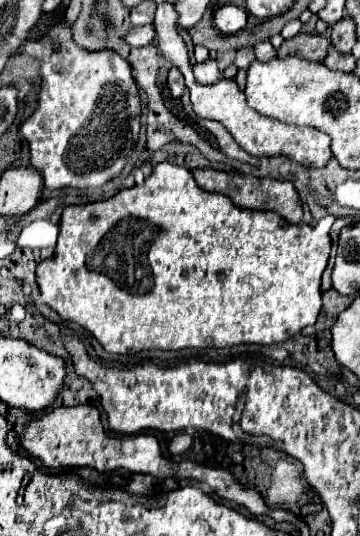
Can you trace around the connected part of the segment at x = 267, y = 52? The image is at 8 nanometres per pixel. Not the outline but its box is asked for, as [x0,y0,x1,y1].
[255,43,277,63]

